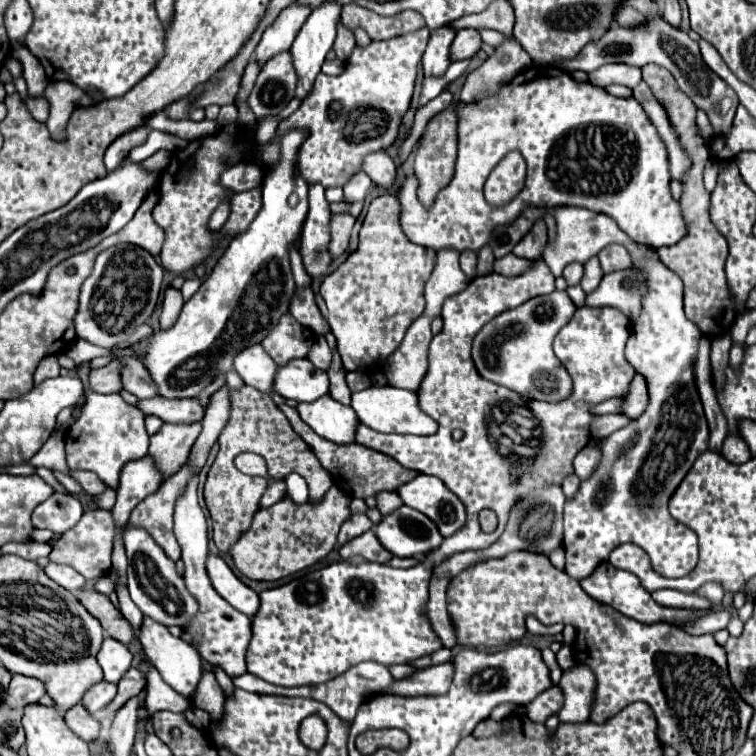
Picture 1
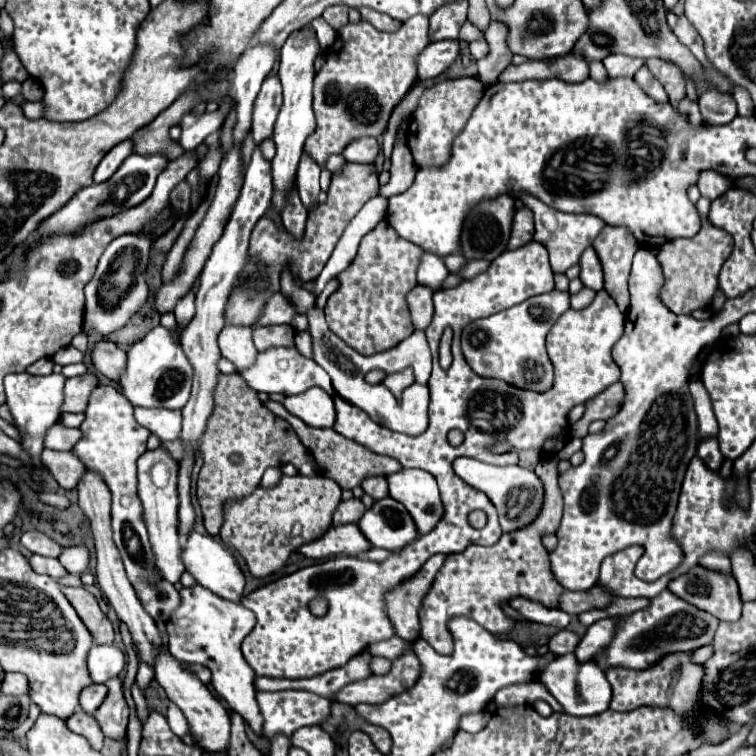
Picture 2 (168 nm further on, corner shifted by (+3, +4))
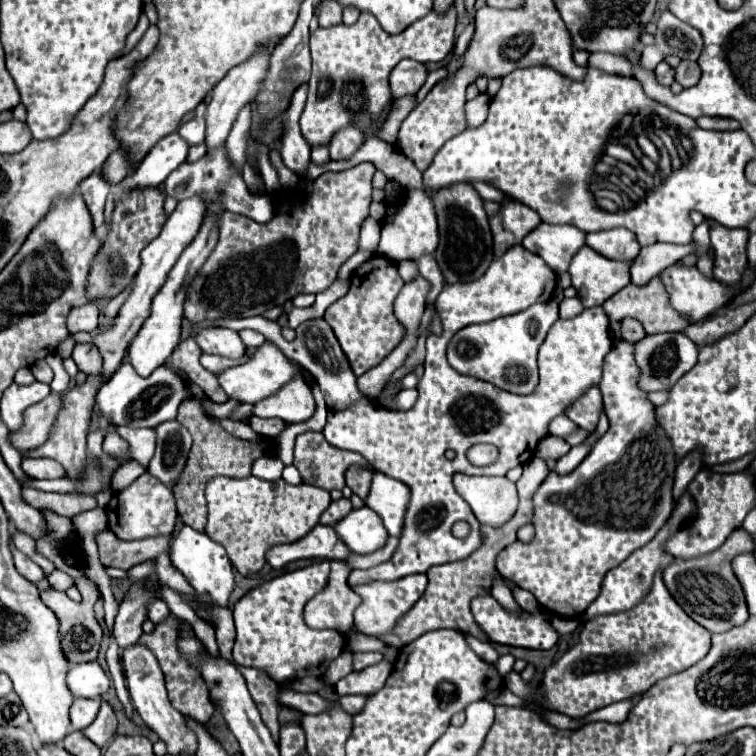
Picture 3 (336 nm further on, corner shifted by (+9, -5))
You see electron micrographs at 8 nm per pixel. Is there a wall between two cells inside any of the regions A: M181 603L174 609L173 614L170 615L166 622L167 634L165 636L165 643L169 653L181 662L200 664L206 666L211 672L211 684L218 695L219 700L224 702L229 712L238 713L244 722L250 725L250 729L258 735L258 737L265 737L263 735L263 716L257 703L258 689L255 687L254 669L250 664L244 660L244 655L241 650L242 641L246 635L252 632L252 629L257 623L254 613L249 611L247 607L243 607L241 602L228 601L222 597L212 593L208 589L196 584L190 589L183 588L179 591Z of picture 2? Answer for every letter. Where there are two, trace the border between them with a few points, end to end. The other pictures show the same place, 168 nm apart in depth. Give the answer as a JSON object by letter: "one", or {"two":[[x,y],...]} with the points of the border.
{"A":"one"}

